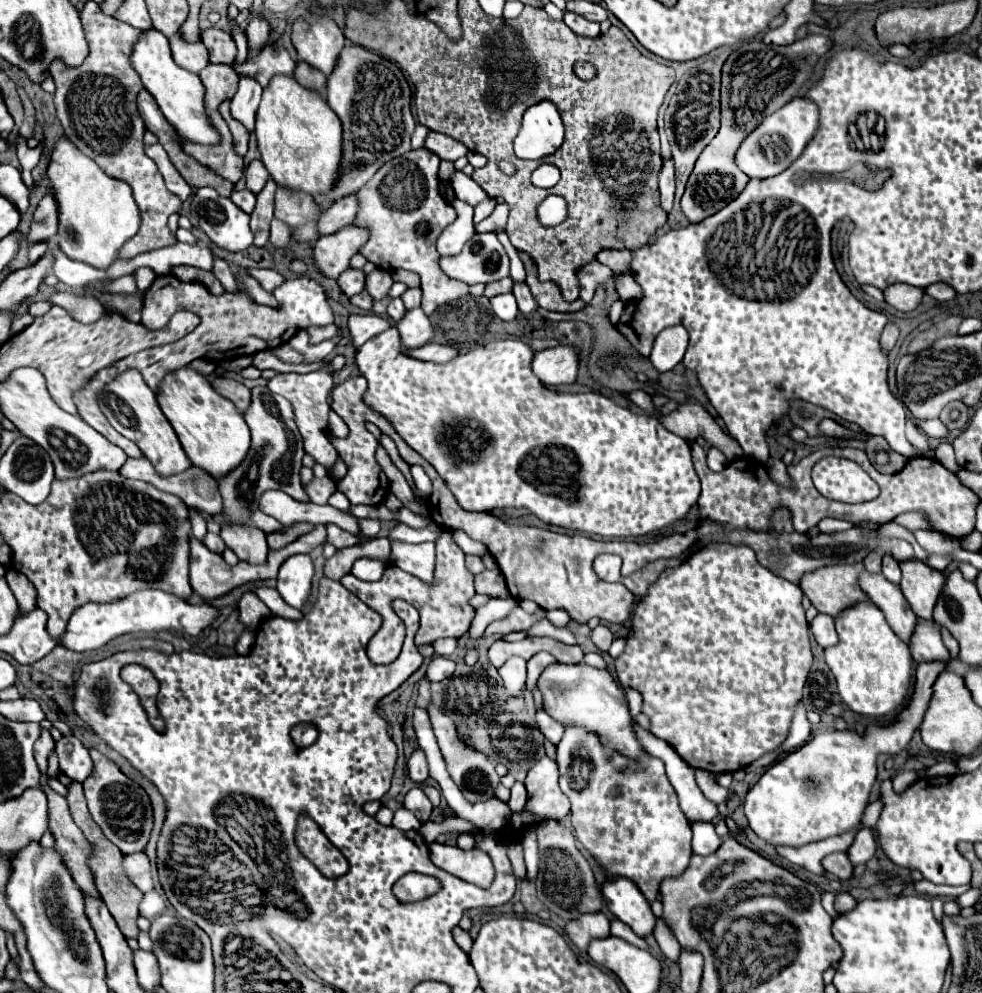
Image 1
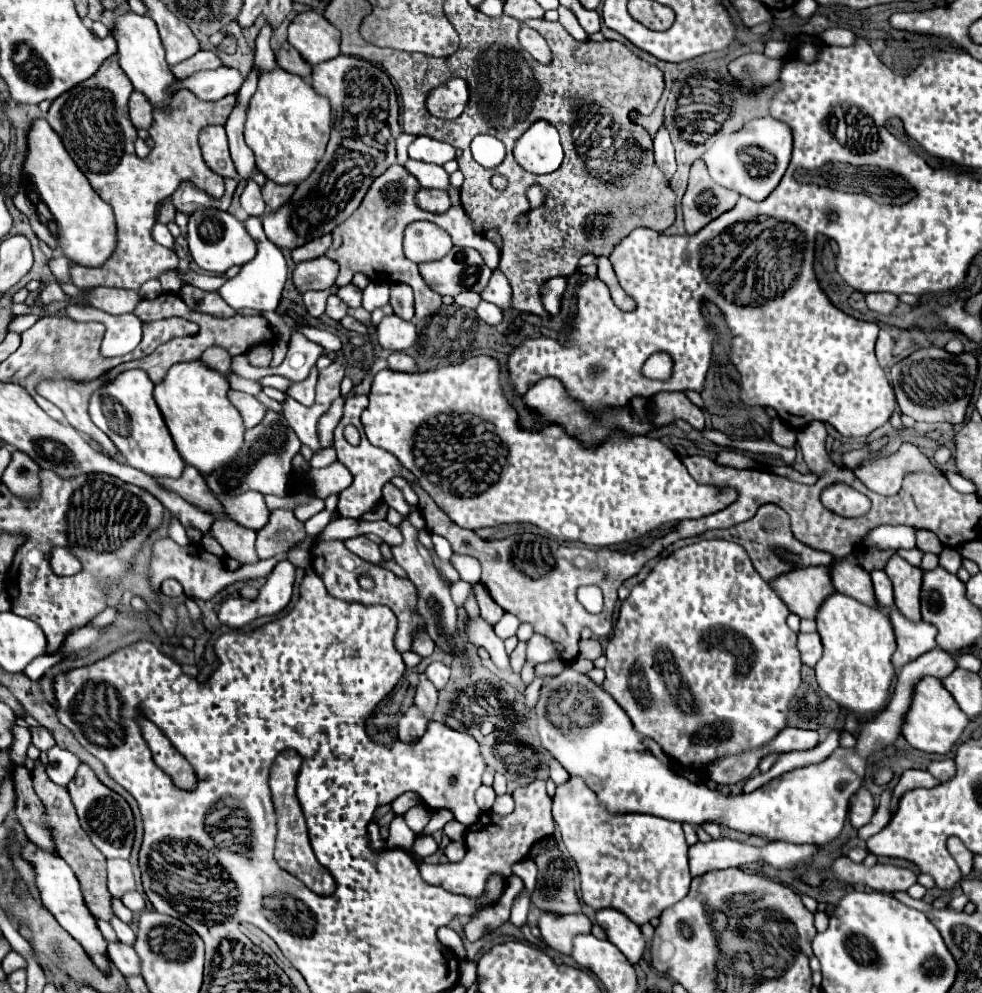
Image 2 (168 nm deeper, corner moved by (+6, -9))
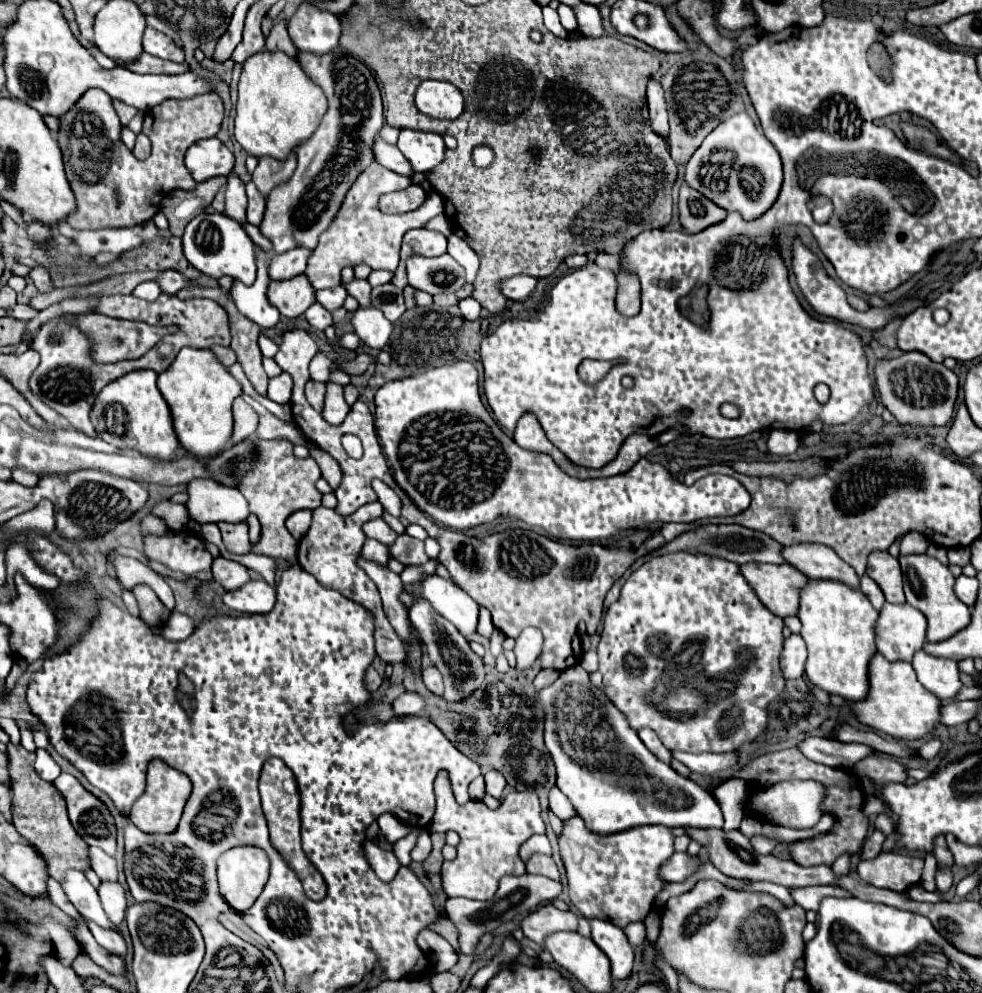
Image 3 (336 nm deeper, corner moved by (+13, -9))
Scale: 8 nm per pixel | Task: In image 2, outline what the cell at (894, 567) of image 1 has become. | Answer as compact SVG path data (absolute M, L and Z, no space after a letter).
M874 570L872 574L872 584L874 584L874 598L878 606L882 608L892 608L894 606L894 594L892 594L892 582L882 570Z

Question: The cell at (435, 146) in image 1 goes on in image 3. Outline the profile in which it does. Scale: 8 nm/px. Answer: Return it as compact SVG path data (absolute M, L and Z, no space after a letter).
M401 130L397 148L411 162L411 166L415 166L415 172L427 172L439 166L445 156L445 142L433 132Z

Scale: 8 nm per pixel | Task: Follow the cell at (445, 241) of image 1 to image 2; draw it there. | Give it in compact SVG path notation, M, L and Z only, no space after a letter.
M412 222L404 232L404 254L416 264L442 260L452 246L450 234L432 222Z

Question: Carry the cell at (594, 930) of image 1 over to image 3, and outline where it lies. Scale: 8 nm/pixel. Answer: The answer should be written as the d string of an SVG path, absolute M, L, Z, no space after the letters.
M551 904L539 906L535 912L525 916L521 928L525 936L539 946L545 946L545 938L559 932L559 930L577 930L577 914L571 910L559 910Z

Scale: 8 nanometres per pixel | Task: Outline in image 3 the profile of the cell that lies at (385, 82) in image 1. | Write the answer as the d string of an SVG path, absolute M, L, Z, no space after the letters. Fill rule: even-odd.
M335 48L331 50L331 54L323 56L299 52L297 60L305 74L323 88L329 100L329 108L319 130L307 142L303 142L303 146L299 146L297 170L293 172L289 182L279 186L275 194L267 196L267 210L259 230L273 244L273 250L277 254L287 252L295 246L317 246L319 234L327 230L327 226L335 220L353 182L371 162L375 162L373 142L385 124L377 80L363 62L343 52L341 48ZM345 142L351 142L347 146L353 146L355 154L349 154L349 150L341 150L345 148Z

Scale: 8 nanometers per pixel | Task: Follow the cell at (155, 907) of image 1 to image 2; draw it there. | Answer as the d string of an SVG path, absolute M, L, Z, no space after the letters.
M132 890L130 894L124 894L120 900L122 900L122 902L124 902L124 906L126 906L126 908L130 908L132 912L142 912L142 910L144 910L144 906L146 906L144 896L142 896L140 892L136 892L136 890Z

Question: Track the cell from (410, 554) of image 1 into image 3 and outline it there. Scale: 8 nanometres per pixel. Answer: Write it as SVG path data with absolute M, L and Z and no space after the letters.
M423 580L407 584L405 590L413 596L413 604L411 604L411 610L409 610L411 624L421 634L423 646L425 646L431 662L443 674L443 680L445 680L445 694L443 696L447 700L463 700L463 698L467 698L485 678L483 660L469 648L467 640L459 634L459 630L451 622L447 622L447 618L443 618L441 614L437 614L433 610L433 606L423 596Z

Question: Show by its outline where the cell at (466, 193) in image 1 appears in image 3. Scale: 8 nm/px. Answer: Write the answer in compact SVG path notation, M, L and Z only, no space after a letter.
M381 138L375 140L375 160L381 166L385 166L385 168L389 168L397 174L403 174L403 176L409 176L409 178L415 174L411 162L407 162L407 158L399 152L399 148L385 144Z

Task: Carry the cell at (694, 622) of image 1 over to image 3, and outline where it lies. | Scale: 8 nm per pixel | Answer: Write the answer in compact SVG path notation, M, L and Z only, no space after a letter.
M673 552L665 556L655 556L627 578L627 582L621 588L619 600L611 604L605 612L603 632L601 632L601 640L597 646L599 672L603 674L603 692L625 714L627 722L635 730L651 728L669 750L681 750L681 752L691 752L691 754L737 750L741 744L751 742L759 734L763 734L763 730L767 728L767 716L769 716L767 706L785 688L785 678L783 678L783 670L779 664L781 650L783 650L781 630L783 630L783 620L775 616L767 606L763 606L755 590L749 586L749 582L739 572L739 564L717 558L717 556L689 554L689 552Z

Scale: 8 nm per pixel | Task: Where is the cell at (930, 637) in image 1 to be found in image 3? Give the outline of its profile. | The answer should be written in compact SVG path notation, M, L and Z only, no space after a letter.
M885 604L877 622L877 650L887 660L911 660L925 644L927 618L913 606Z

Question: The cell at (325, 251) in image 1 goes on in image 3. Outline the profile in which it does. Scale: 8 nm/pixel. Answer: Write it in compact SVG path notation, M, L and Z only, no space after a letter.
M299 274L289 280L273 280L267 296L283 316L297 318L315 302L315 288L305 274Z

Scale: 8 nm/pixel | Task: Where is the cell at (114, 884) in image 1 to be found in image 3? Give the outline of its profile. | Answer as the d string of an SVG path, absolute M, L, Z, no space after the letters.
M7 744L7 752L9 752L11 782L13 782L13 786L11 786L13 824L19 830L19 834L25 836L39 850L39 854L43 854L45 862L49 864L49 874L59 882L65 880L65 872L71 868L81 870L81 872L91 868L89 846L83 842L83 838L71 826L67 808L65 808L65 798L53 784L41 780L33 768L35 754L27 752L23 746L13 746L13 744Z

